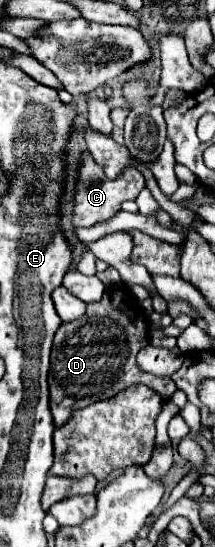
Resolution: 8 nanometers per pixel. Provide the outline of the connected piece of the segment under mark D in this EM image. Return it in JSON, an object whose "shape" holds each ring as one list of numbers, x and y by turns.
{"shape":[[108,287,104,297,98,303,88,303,82,319,62,323,54,335,52,345,52,363,48,373,50,383,50,409,54,415,54,425,60,427,66,419,82,407,88,407,96,401,110,399,118,391,130,385,148,385,160,397,168,399,176,391,176,385,170,377,156,377,144,373,138,363,138,351,148,345,150,323,148,317,138,311,138,301,130,295,130,291,122,291,120,287]]}

